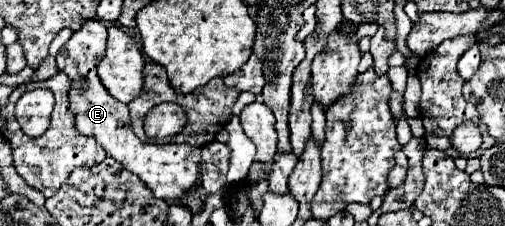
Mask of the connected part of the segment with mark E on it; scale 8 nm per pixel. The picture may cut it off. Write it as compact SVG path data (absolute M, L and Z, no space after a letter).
M92 20L84 24L72 38L60 48L56 56L58 70L66 72L72 78L70 90L70 108L76 114L76 128L84 136L94 136L98 144L106 150L108 156L118 160L124 168L138 174L140 180L154 192L154 196L162 200L176 200L184 192L190 192L198 180L200 166L200 150L190 144L150 144L138 140L138 136L130 128L128 106L114 100L98 80L96 68L106 48L106 26L100 20Z

